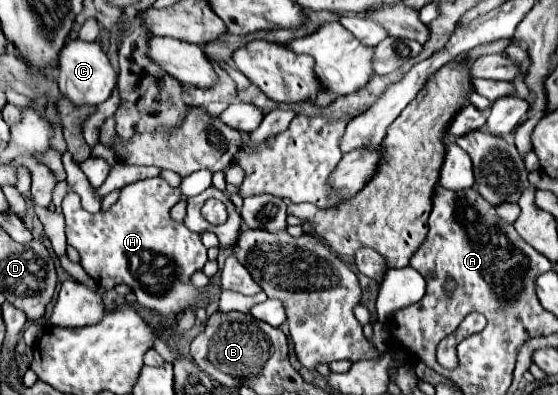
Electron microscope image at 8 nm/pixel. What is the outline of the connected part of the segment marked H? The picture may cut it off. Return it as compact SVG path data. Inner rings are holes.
M161 177L137 181L131 185L125 185L121 189L121 195L117 203L113 203L107 211L99 213L87 213L81 207L81 199L75 191L69 191L63 199L63 215L67 223L67 243L73 245L79 251L81 267L97 281L97 285L103 291L113 289L117 283L125 283L133 287L133 293L137 295L139 305L149 307L151 311L159 313L163 317L163 329L169 329L171 323L177 319L179 313L187 309L205 307L205 289L199 289L191 283L191 275L195 271L201 271L207 263L207 249L199 239L199 233L193 233L185 227L185 223L177 223L169 215L169 207L173 207L181 199L181 191L173 189L169 183L165 183Z

